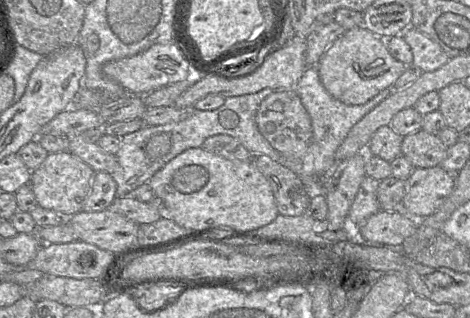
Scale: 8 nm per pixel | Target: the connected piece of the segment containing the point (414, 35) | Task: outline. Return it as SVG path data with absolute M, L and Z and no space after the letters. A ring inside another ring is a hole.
M412 26L400 35L411 48L413 54L412 64L423 72L434 71L450 59L438 43Z

